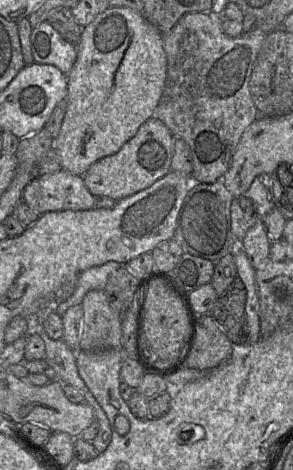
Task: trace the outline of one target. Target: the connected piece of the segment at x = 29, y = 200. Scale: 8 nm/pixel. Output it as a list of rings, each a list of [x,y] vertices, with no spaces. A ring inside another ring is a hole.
[[[60,170],[33,179],[23,190],[23,201],[42,215],[54,211],[94,209],[96,197],[86,187],[83,176]]]

